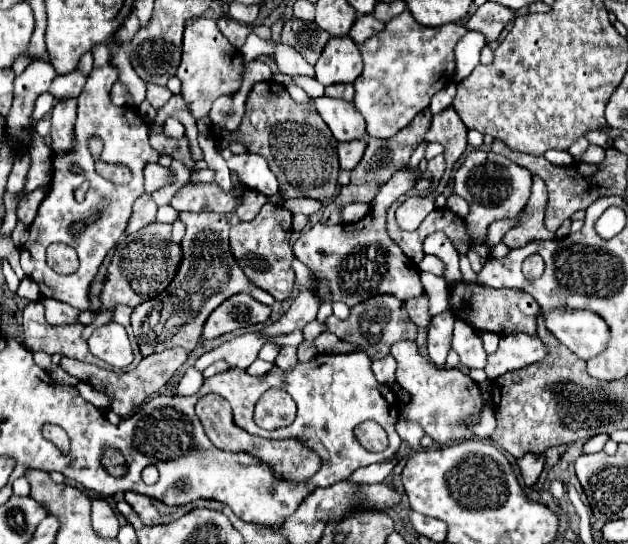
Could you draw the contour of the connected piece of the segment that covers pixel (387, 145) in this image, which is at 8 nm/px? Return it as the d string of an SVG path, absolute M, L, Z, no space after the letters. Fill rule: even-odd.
M425 109L421 115L417 115L417 119L413 119L413 123L409 123L409 127L405 127L405 131L399 131L397 135L393 135L393 139L373 139L371 137L367 141L367 149L365 149L363 159L351 171L351 183L347 187L343 187L341 193L325 207L325 211L321 215L321 223L325 223L325 225L337 225L337 223L341 223L341 207L347 205L347 203L353 203L353 201L369 203L377 195L379 187L397 169L401 169L409 161L409 157L413 155L413 151L417 149L417 145L423 141L429 125L431 125L431 113L429 113L429 109Z

